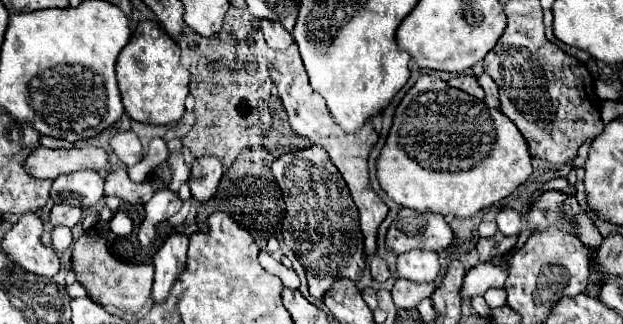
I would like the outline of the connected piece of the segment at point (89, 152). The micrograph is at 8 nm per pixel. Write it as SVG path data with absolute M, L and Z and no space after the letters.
M41 146L29 154L25 166L31 176L49 180L87 168L99 174L109 174L113 170L109 152L95 146L75 146L71 150L49 150Z

